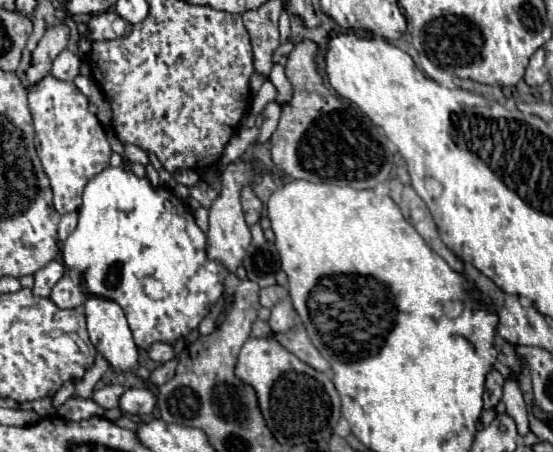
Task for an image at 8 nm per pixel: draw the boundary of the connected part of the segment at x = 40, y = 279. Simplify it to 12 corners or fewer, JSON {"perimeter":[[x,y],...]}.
{"perimeter":[[50,261],[34,275],[32,293],[48,297],[64,275],[64,265]]}

